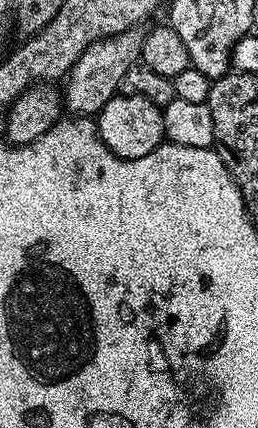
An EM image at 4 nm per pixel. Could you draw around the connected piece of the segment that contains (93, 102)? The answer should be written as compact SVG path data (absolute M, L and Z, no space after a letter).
M138 28L125 30L122 34L102 38L101 41L89 46L80 56L80 60L76 60L76 64L65 79L65 109L67 111L70 109L74 114L97 116L104 108L104 104L108 104L108 100L112 100L119 93L128 68L139 65L142 57L142 35L143 31Z

